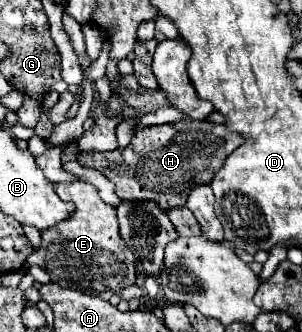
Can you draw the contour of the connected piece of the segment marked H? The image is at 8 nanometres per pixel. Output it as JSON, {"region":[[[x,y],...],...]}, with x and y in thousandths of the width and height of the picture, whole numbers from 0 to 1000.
{"region":[[[579,364],[513,383],[474,383],[414,449],[262,461],[255,485],[321,509],[381,551],[387,587],[414,605],[513,605],[540,636],[606,623],[626,575],[652,557],[692,557],[745,479],[798,437],[805,413],[765,401],[745,377],[679,364]]]}

